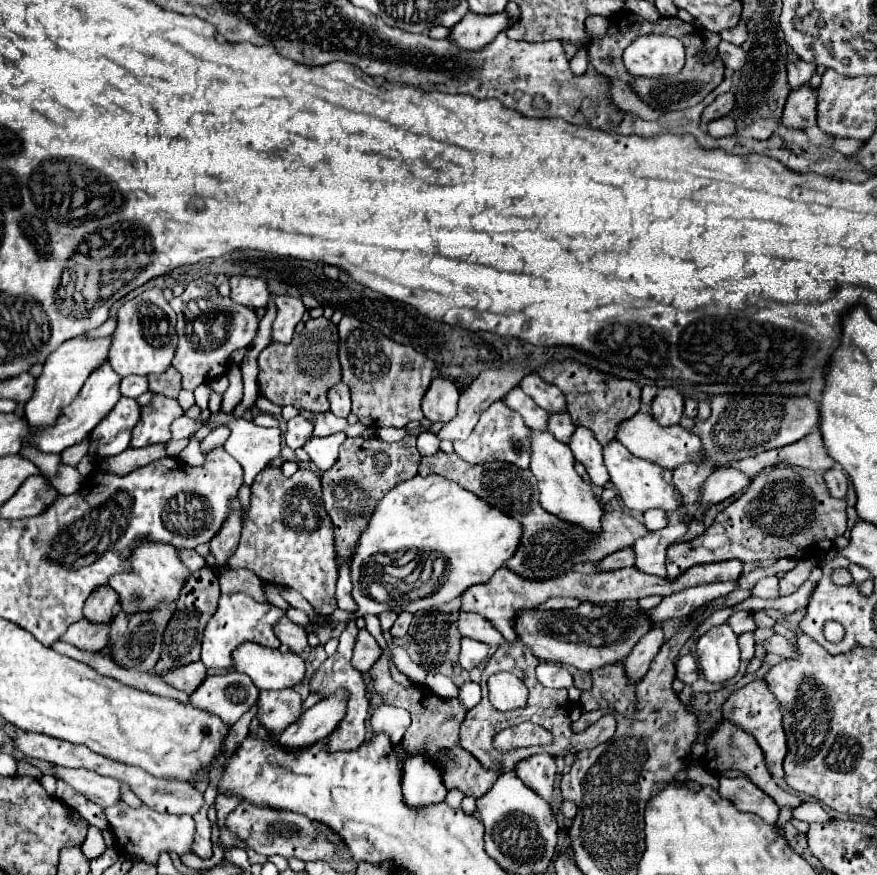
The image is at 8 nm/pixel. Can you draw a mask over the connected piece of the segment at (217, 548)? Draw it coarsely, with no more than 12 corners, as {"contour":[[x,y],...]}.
{"contour":[[233,499],[233,511],[217,537],[209,543],[215,555],[215,571],[227,567],[241,537],[241,505]]}

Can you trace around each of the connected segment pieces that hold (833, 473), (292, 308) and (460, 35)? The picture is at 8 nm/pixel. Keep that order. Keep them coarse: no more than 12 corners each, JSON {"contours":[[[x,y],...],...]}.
{"contours":[[[839,467],[825,471],[829,495],[843,499],[847,475]],[[275,297],[273,341],[289,343],[305,313],[301,299]],[[467,13],[451,29],[461,49],[481,49],[509,29],[509,13]]]}

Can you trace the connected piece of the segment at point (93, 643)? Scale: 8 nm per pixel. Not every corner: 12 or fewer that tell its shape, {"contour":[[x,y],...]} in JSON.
{"contour":[[81,619],[61,641],[97,653],[107,645],[109,623]]}

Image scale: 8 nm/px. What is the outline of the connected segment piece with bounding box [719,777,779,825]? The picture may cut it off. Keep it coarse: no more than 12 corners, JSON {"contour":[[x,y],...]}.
{"contour":[[719,777],[719,795],[739,811],[777,823],[777,803],[749,779]]}

